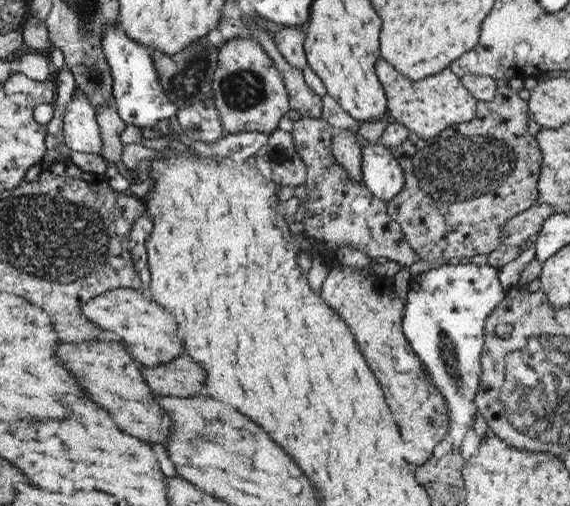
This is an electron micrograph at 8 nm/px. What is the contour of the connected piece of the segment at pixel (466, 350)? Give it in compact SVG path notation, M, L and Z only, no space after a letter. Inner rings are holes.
M445 264L437 268L417 274L410 279L409 290L406 294L403 306L403 317L401 327L403 335L413 354L419 357L429 379L439 391L445 405L447 405L447 433L444 438L449 437L449 445L453 449L453 454L459 457L459 447L469 431L477 410L473 401L477 393L477 381L481 376L479 357L483 345L483 328L485 318L491 310L501 301L505 294L505 289L499 284L497 279L498 268L489 265L478 266L476 264Z

